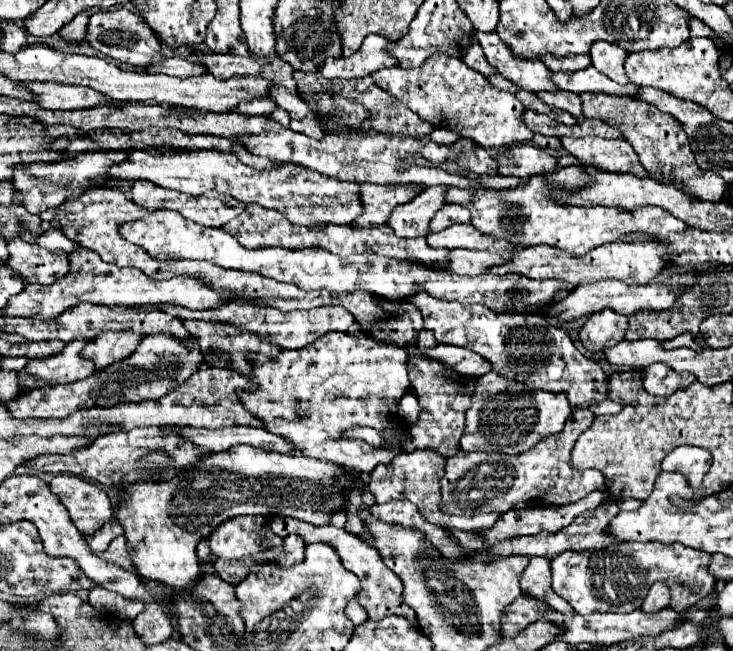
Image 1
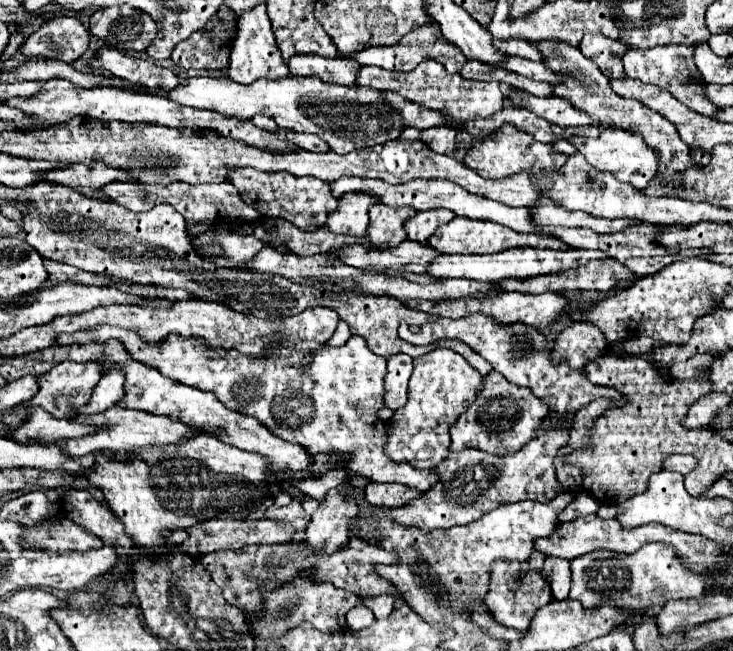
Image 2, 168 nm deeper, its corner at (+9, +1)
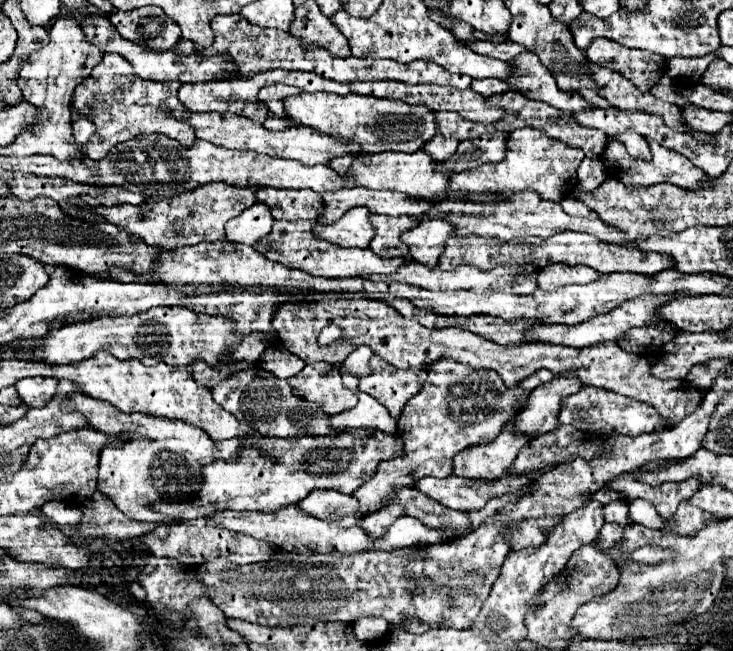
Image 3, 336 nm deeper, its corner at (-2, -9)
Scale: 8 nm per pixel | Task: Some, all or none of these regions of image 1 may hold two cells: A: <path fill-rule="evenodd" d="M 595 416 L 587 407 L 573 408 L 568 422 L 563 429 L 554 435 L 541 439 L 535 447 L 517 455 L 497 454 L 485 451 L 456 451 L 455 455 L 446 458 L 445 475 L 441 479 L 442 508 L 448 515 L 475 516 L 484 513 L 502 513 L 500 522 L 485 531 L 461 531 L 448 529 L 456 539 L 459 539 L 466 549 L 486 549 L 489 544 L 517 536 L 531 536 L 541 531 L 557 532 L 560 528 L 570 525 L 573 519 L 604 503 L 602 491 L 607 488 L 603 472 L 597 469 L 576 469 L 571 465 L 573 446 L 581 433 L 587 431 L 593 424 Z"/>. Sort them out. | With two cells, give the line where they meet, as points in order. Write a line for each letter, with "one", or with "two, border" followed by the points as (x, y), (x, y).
A: two, border (601, 492), (593, 490), (572, 503), (517, 508), (502, 514)

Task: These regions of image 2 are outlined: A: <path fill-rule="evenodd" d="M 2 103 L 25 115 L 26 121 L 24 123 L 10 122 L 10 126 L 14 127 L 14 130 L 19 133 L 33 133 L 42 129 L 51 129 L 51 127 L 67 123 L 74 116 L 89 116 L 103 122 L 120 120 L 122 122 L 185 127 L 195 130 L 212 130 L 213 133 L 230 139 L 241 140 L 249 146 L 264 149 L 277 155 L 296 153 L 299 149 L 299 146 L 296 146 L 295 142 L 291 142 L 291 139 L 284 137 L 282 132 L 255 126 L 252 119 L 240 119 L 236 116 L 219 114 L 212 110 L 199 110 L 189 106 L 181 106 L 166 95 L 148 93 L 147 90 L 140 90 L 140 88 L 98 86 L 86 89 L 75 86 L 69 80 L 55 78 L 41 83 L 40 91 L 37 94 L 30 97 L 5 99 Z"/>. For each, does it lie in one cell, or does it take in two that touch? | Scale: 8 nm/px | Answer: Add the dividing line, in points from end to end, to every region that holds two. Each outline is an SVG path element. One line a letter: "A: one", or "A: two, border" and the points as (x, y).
A: one

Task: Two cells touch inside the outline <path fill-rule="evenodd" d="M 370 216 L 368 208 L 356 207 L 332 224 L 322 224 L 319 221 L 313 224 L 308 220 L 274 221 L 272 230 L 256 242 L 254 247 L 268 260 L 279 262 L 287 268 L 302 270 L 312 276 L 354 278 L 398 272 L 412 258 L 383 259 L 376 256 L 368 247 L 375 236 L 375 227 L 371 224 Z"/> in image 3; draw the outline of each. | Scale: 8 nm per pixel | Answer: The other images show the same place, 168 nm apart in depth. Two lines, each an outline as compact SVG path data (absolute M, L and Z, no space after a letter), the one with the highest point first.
M366 207L351 208L332 224L313 224L315 237L342 248L367 248L375 236L371 212Z
M308 220L274 221L272 230L254 244L255 250L262 252L268 260L279 262L287 268L302 270L312 276L324 278L354 278L376 274L398 272L402 266L412 261L411 257L383 259L376 256L371 248L342 248L315 237L313 223Z

